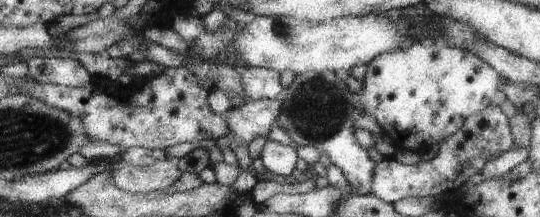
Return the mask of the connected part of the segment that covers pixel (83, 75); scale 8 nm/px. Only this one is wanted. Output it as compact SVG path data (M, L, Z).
M28 58L28 77L40 84L57 86L81 86L89 80L89 73L77 59L72 58Z

